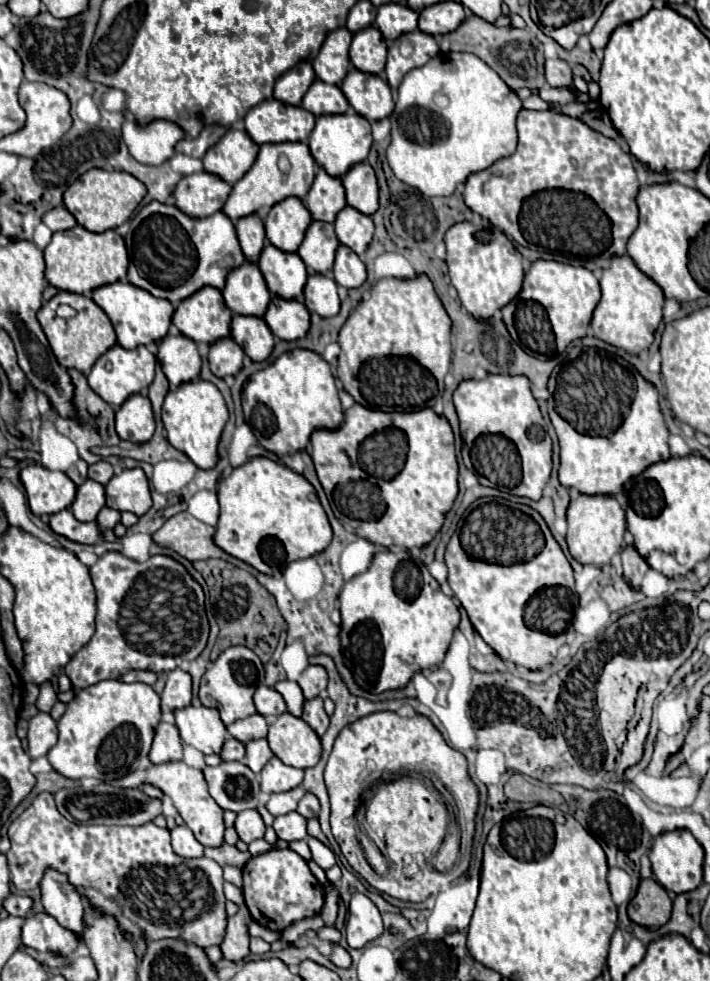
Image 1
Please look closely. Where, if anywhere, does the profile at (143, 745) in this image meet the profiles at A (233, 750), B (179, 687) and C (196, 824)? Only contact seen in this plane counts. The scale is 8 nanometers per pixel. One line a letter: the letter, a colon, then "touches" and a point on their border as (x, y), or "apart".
A: apart
B: touches (159, 703)
C: touches (130, 773)

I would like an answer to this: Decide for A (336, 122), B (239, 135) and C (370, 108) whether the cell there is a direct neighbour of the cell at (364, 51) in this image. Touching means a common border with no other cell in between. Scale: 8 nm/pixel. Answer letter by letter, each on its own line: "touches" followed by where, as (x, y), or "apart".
A: apart
B: apart
C: touches (366, 72)

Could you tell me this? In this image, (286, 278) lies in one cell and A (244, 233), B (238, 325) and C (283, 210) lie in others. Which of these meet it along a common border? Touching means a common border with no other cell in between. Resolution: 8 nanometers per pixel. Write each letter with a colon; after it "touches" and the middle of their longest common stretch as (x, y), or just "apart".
A: touches (261, 250)
B: apart
C: touches (280, 249)

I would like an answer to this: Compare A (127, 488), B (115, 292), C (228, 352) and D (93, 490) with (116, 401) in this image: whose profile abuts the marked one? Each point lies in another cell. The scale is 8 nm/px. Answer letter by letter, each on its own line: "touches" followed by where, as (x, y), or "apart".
A: apart
B: touches (131, 348)
C: apart
D: apart

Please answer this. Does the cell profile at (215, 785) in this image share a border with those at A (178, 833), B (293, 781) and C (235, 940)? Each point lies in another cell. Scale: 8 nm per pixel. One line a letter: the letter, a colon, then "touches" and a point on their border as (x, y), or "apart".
A: apart
B: touches (259, 783)
C: apart

